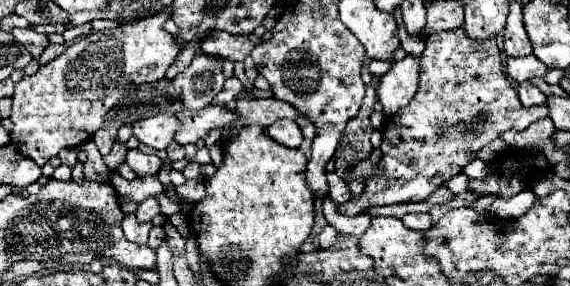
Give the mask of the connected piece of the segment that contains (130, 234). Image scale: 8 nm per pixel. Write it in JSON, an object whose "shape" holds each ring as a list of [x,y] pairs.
{"shape":[[[124,215],[122,219],[122,231],[126,235],[128,241],[134,241],[138,245],[144,245],[148,241],[148,233],[150,233],[152,223],[138,223],[136,215]]]}

